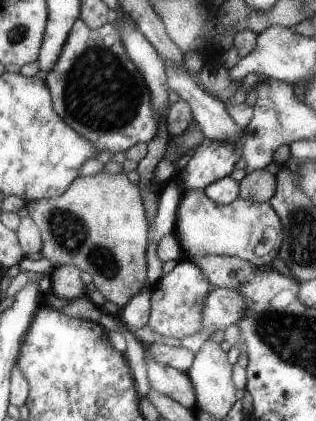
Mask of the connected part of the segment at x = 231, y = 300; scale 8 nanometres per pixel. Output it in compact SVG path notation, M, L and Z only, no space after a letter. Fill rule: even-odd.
M212 286L203 303L203 329L192 336L184 337L180 341L181 347L195 355L213 333L226 330L232 324L238 324L245 308L245 300L238 289Z

